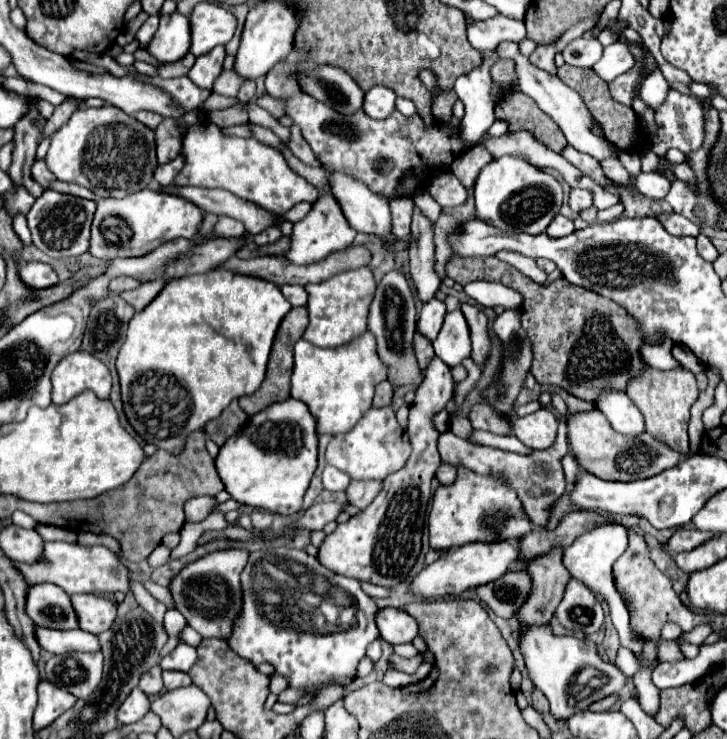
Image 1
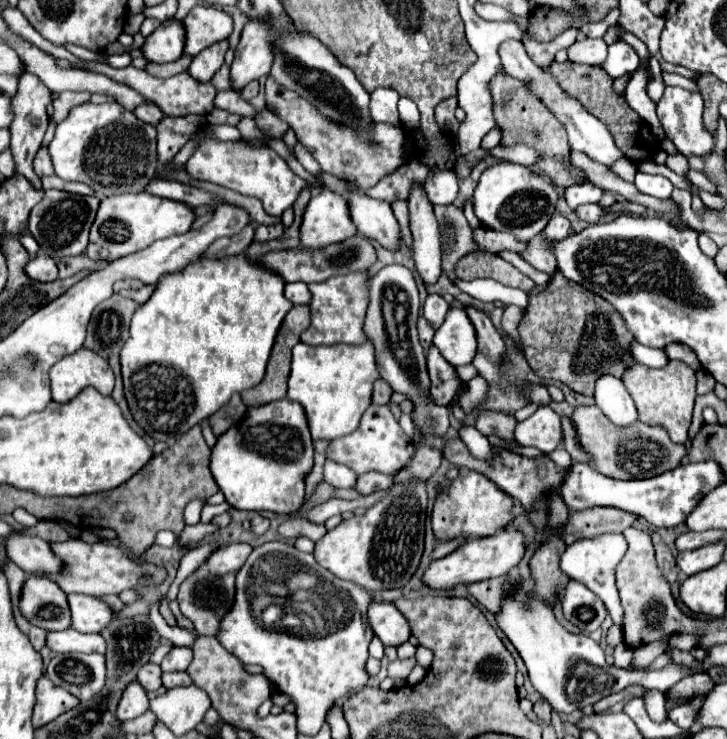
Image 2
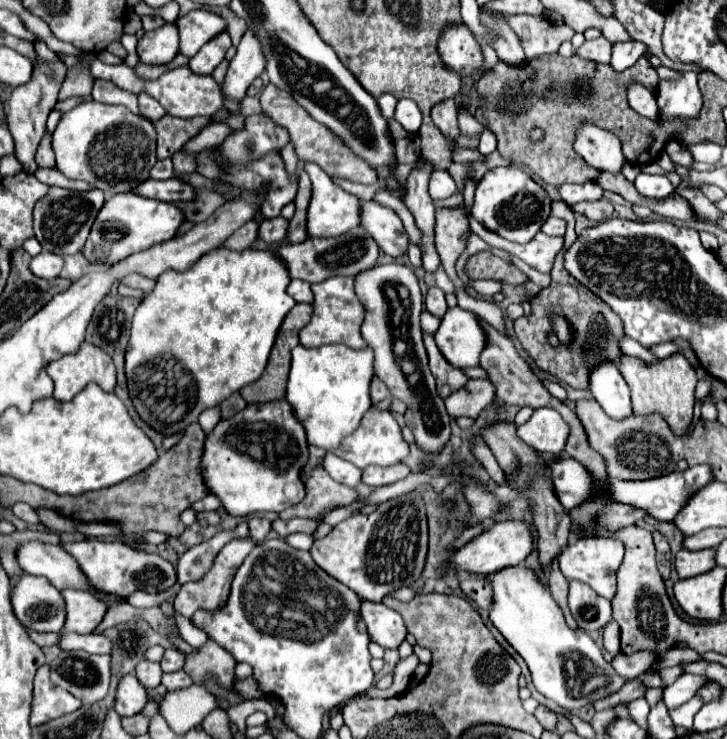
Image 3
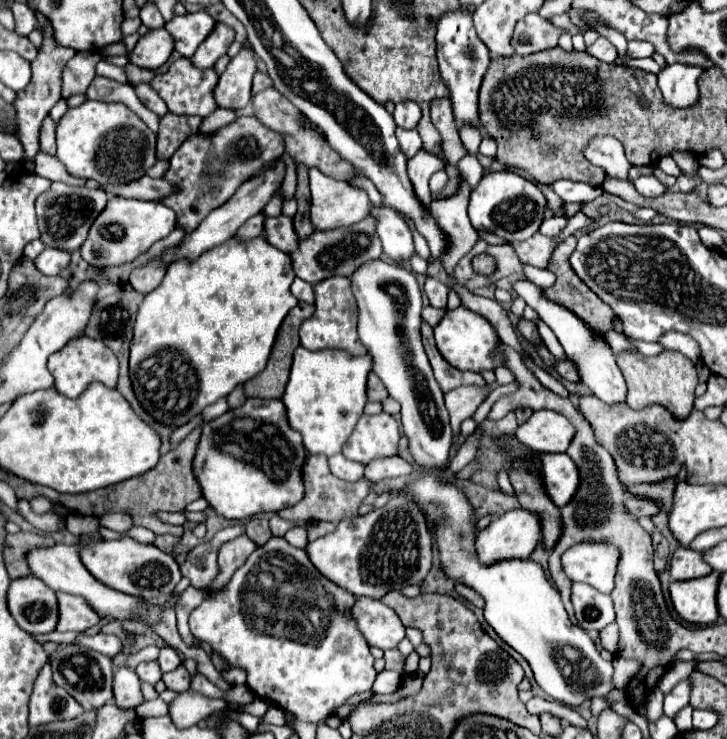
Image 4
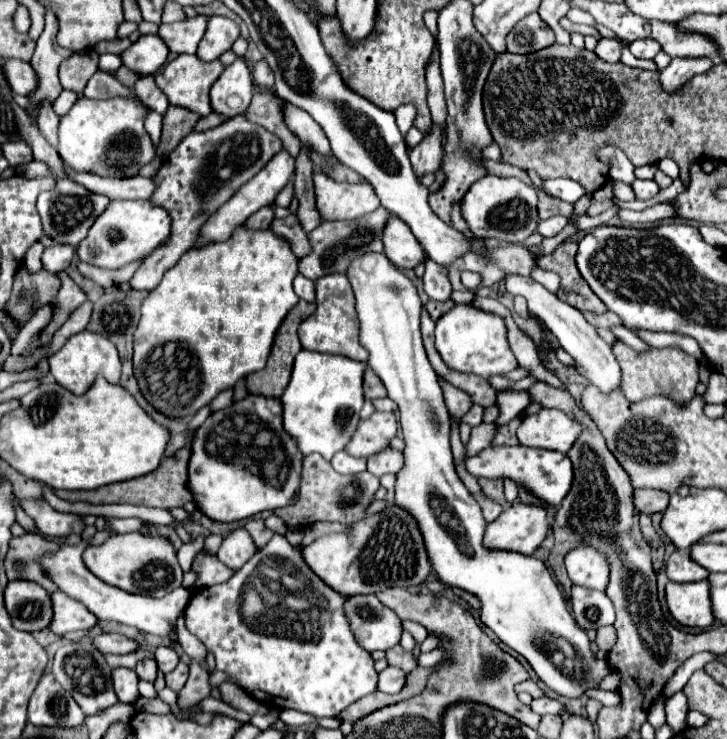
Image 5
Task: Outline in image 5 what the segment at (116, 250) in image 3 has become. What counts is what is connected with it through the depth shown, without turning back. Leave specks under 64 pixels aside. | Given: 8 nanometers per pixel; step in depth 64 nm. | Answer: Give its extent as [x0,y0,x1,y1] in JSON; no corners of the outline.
[78,200,170,268]

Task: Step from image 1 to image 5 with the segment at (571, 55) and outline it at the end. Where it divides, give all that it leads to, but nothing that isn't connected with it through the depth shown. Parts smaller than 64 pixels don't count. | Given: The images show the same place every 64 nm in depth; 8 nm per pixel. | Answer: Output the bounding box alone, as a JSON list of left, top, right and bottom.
[594,38,622,62]

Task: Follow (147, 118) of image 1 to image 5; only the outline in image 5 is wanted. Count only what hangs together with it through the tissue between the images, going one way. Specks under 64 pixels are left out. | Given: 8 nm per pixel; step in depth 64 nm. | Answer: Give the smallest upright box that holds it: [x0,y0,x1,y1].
[134,76,168,114]

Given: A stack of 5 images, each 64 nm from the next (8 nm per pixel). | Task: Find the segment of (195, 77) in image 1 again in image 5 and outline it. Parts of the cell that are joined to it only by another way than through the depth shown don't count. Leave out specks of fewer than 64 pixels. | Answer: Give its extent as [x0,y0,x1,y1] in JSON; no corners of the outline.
[196,16,240,62]

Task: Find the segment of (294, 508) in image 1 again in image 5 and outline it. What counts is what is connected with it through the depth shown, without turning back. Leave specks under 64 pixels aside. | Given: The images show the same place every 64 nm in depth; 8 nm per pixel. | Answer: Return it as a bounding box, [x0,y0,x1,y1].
[190,394,302,522]

